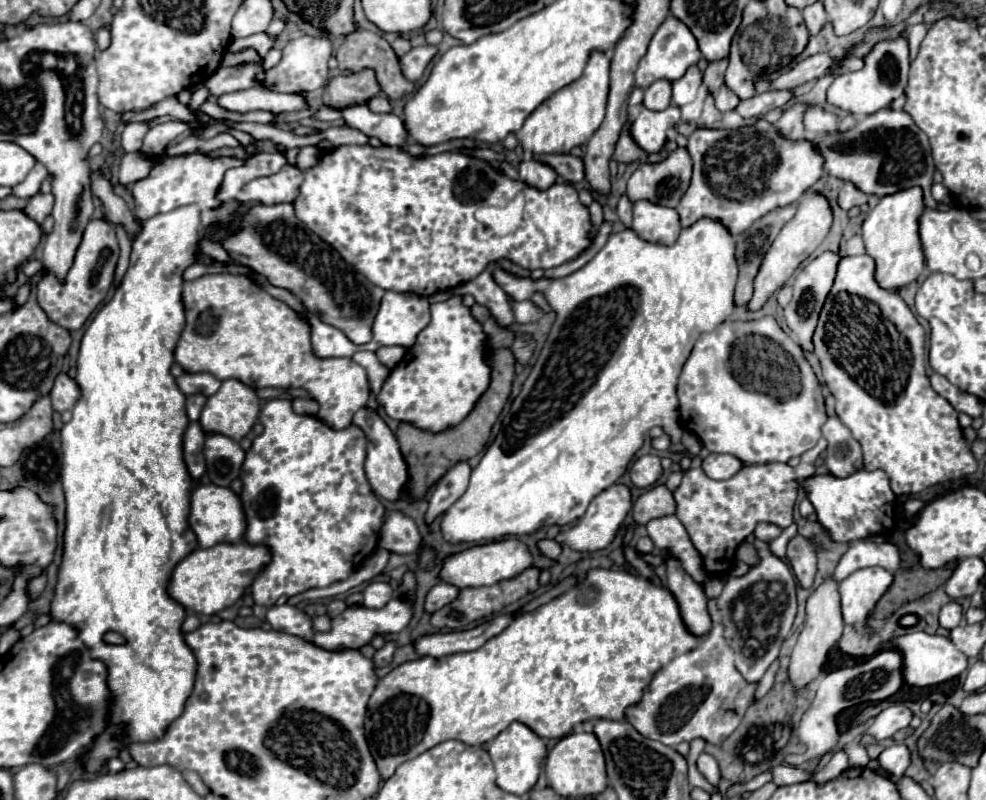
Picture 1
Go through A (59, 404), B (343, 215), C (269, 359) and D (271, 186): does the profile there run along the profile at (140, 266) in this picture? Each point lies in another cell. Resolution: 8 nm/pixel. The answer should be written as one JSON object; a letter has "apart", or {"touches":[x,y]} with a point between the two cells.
{"A":{"touches":[79,395]},"B":"apart","C":{"touches":[185,311]},"D":{"touches":[258,178]}}

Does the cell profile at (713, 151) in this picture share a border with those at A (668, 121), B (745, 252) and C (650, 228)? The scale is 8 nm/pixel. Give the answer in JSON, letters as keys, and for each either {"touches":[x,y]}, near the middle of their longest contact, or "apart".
{"A":"apart","B":{"touches":[763,216]},"C":{"touches":[678,217]}}

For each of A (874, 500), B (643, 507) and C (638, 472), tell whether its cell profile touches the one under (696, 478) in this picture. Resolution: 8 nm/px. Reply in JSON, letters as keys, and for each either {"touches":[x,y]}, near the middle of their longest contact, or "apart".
{"A":{"touches":[804,477]},"B":{"touches":[674,502]},"C":"apart"}

